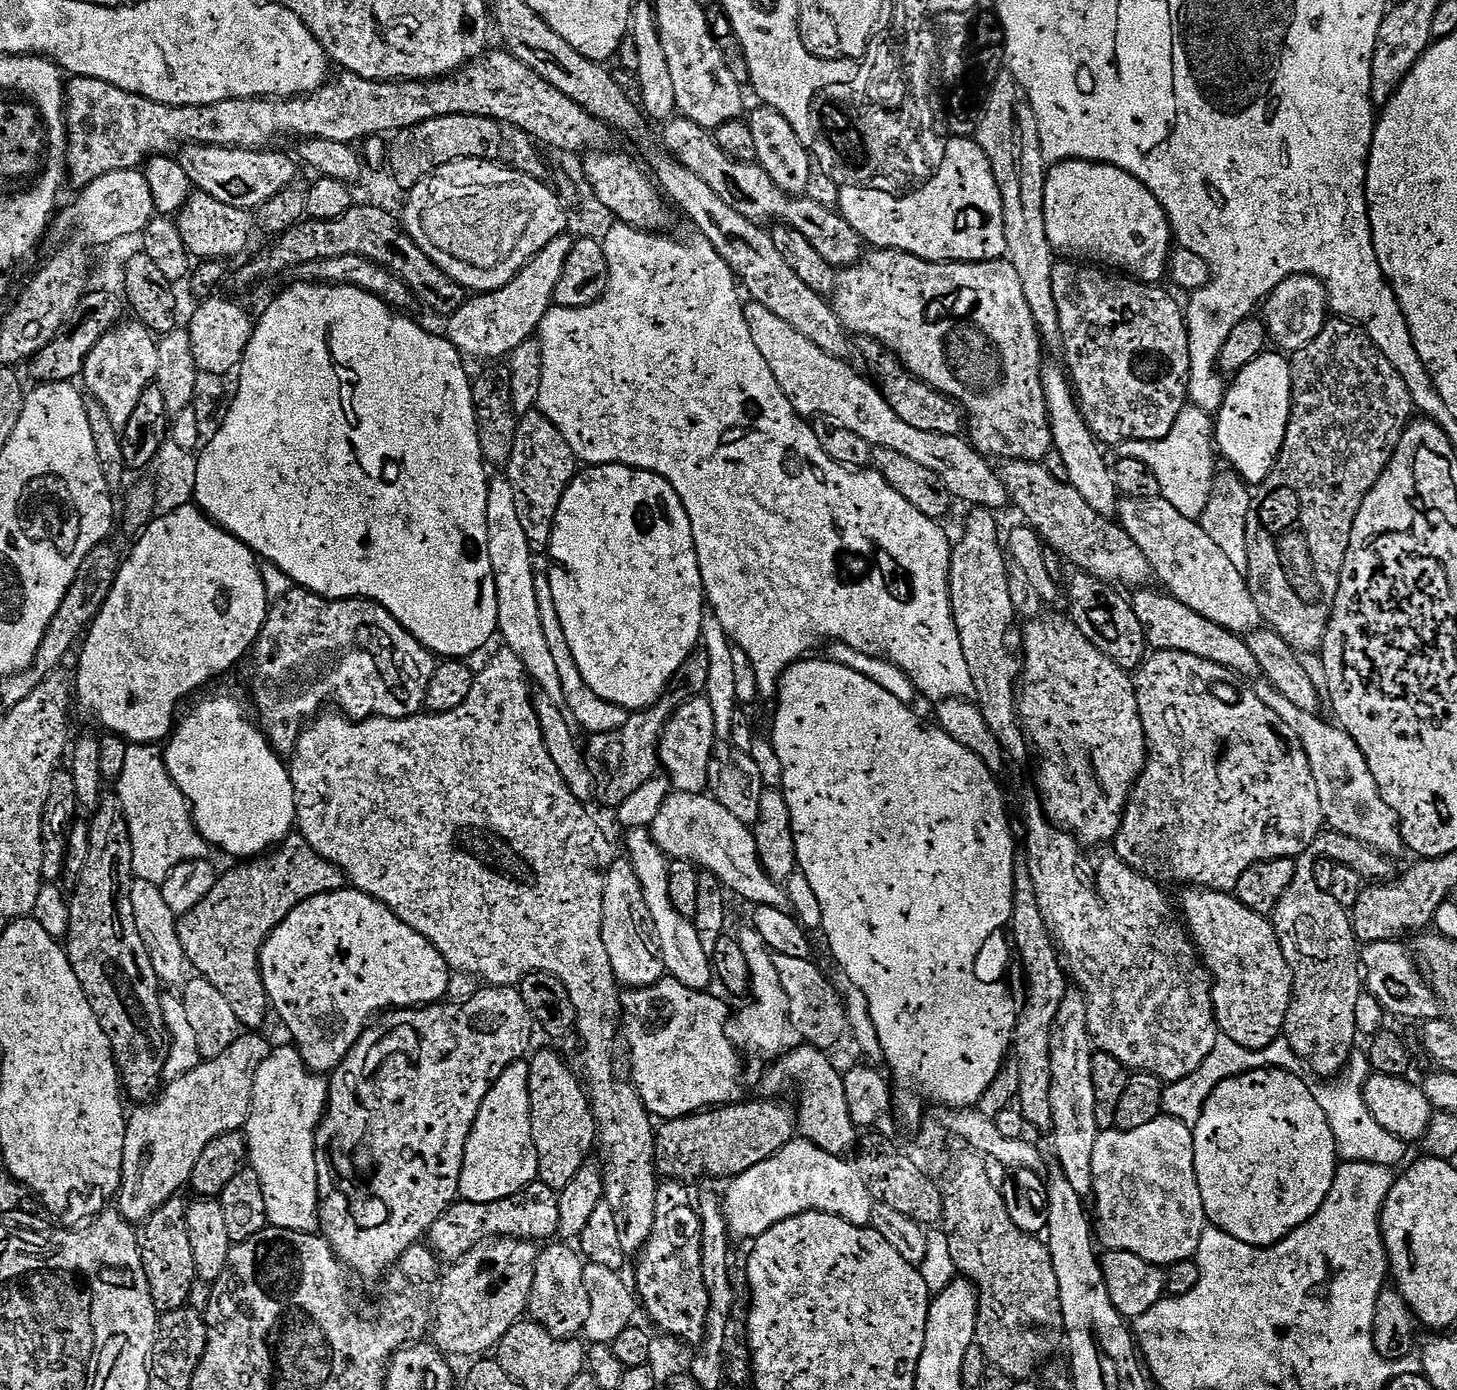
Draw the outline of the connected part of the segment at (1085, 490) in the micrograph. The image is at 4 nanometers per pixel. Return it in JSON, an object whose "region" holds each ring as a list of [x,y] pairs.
{"region":[[[1044,364],[1040,374],[1040,386],[1044,392],[1046,428],[1048,432],[1052,431],[1052,444],[1064,463],[1063,475],[1074,486],[1074,490],[1078,490],[1078,494],[1082,494],[1082,498],[1086,498],[1086,502],[1090,502],[1090,506],[1098,510],[1098,514],[1115,517],[1118,512],[1118,491],[1113,480],[1113,469],[1109,461],[1104,461],[1104,456],[1100,453],[1101,445],[1084,421],[1065,369],[1061,365],[1059,368],[1056,364]]]}

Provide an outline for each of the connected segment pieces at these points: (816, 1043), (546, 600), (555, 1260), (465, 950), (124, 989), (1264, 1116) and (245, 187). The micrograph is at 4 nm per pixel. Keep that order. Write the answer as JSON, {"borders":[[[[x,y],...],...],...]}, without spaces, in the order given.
{"borders":[[[[776,956],[778,978],[782,978],[782,990],[786,990],[788,999],[788,1022],[791,1031],[801,1036],[801,1041],[811,1047],[829,1050],[846,1036],[848,1017],[844,1014],[844,1002],[841,993],[834,987],[831,979],[820,973],[820,968],[812,964],[811,959]]],[[[537,575],[536,597],[538,598],[540,617],[542,618],[542,630],[546,634],[546,642],[550,642],[550,654],[554,654],[554,666],[558,666],[558,678],[562,684],[562,694],[564,695],[563,703],[566,705],[571,719],[577,725],[579,725],[578,723],[582,724],[588,732],[617,733],[619,728],[627,722],[630,715],[629,709],[618,706],[614,702],[606,702],[606,698],[598,698],[598,694],[594,694],[594,690],[590,690],[590,686],[586,686],[586,678],[582,678],[582,674],[574,662],[574,654],[570,654],[566,634],[562,634],[562,622],[556,613],[547,575]]],[[[552,1242],[547,1245],[548,1249],[539,1253],[536,1262],[536,1273],[534,1274],[534,1286],[528,1298],[527,1315],[535,1323],[555,1332],[558,1336],[572,1338],[583,1329],[586,1322],[586,1314],[590,1314],[590,1298],[586,1294],[586,1282],[584,1281],[584,1265],[579,1251],[575,1247],[564,1242]]],[[[504,646],[501,647],[501,652],[498,653],[481,672],[477,671],[475,673],[472,681],[472,689],[464,702],[459,704],[457,708],[451,708],[448,712],[429,711],[427,713],[428,716],[424,716],[425,714],[405,714],[399,718],[395,716],[372,714],[369,715],[369,720],[360,721],[356,721],[356,718],[349,718],[347,715],[344,715],[345,717],[318,717],[309,728],[307,725],[307,727],[301,731],[300,736],[296,739],[296,746],[290,753],[290,771],[292,773],[294,794],[296,795],[296,824],[298,825],[299,835],[303,836],[304,841],[306,841],[324,860],[329,860],[332,864],[336,865],[346,877],[347,883],[351,885],[351,887],[355,888],[358,892],[366,893],[367,896],[372,896],[376,900],[381,900],[399,920],[406,922],[414,930],[418,930],[418,934],[427,941],[427,943],[434,945],[438,950],[438,954],[442,954],[442,958],[447,962],[452,972],[468,972],[472,976],[479,977],[479,979],[488,986],[511,985],[513,983],[512,972],[520,972],[519,974],[549,972],[550,975],[556,976],[564,983],[566,990],[570,990],[570,1002],[574,1002],[574,1010],[576,1011],[575,1031],[577,1033],[580,1032],[580,1040],[584,1043],[584,1072],[582,1071],[582,1076],[586,1081],[586,1091],[592,1106],[592,1117],[596,1120],[598,1144],[599,1147],[604,1147],[604,1152],[608,1155],[608,1161],[603,1161],[602,1164],[602,1171],[604,1173],[604,1200],[610,1206],[610,1210],[614,1210],[614,1222],[618,1222],[618,1234],[622,1238],[622,1250],[626,1254],[636,1254],[644,1247],[644,1244],[650,1238],[650,1234],[654,1228],[654,1206],[656,1205],[656,1189],[658,1187],[655,1164],[655,1160],[658,1160],[658,1149],[656,1146],[657,1129],[654,1127],[654,1124],[652,1128],[652,1123],[654,1123],[653,1117],[650,1115],[647,1106],[642,1102],[640,1093],[636,1090],[636,1085],[632,1083],[629,1073],[626,1071],[625,1057],[624,1060],[620,1057],[620,1044],[622,1048],[622,988],[614,974],[614,966],[610,966],[610,954],[606,954],[606,942],[604,941],[604,873],[608,871],[608,868],[612,864],[614,853],[612,853],[612,844],[608,841],[607,834],[600,829],[599,822],[588,813],[589,809],[581,804],[578,798],[574,798],[574,794],[568,789],[567,784],[565,784],[562,774],[558,770],[558,766],[554,764],[554,758],[550,756],[550,750],[544,745],[542,726],[540,725],[538,714],[536,713],[534,695],[532,696],[531,691],[533,692],[533,689],[530,687],[530,677],[525,671],[523,662],[521,662],[507,646]]],[[[105,795],[90,816],[88,857],[78,874],[76,893],[70,896],[66,951],[74,974],[112,1043],[127,1095],[129,1092],[136,1102],[148,1102],[162,1084],[160,1071],[166,1068],[169,1037],[159,992],[162,981],[154,974],[150,954],[134,922],[134,906],[130,906],[133,879],[130,830],[124,808],[119,795]]],[[[1258,1068],[1253,1072],[1245,1072],[1230,1080],[1223,1080],[1213,1090],[1202,1112],[1202,1118],[1198,1120],[1193,1129],[1194,1138],[1194,1170],[1198,1174],[1198,1190],[1202,1190],[1202,1206],[1204,1215],[1215,1227],[1224,1232],[1229,1232],[1234,1238],[1246,1242],[1250,1246],[1268,1248],[1280,1240],[1285,1240],[1298,1226],[1302,1226],[1317,1210],[1326,1202],[1330,1190],[1334,1186],[1336,1169],[1338,1167],[1338,1153],[1336,1139],[1330,1130],[1330,1122],[1318,1106],[1312,1089],[1308,1082],[1299,1080],[1301,1077],[1294,1072],[1285,1072],[1283,1068]]],[[[192,142],[179,153],[178,159],[193,185],[207,196],[213,196],[227,204],[244,202],[240,200],[267,202],[298,176],[295,162],[286,153],[268,151],[272,150]]]]}

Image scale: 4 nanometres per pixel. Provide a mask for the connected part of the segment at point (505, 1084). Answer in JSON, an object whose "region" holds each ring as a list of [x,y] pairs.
{"region":[[[521,1058],[502,1070],[486,1094],[464,1147],[459,1191],[463,1199],[479,1204],[498,1202],[518,1194],[539,1177],[538,1154],[532,1137],[529,1082],[528,1060]]]}

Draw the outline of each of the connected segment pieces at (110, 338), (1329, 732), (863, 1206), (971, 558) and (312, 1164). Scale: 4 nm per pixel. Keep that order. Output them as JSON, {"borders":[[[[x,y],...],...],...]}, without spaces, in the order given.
{"borders":[[[[121,322],[113,326],[96,341],[84,360],[82,373],[82,380],[88,383],[90,396],[102,402],[110,420],[119,430],[123,430],[126,422],[130,422],[130,414],[134,414],[134,406],[138,406],[142,390],[155,381],[158,370],[157,337],[141,323],[131,323]]],[[[1299,706],[1287,711],[1281,711],[1280,717],[1282,722],[1286,722],[1286,726],[1290,726],[1290,730],[1294,730],[1310,762],[1314,786],[1318,786],[1318,802],[1322,806],[1325,825],[1329,829],[1357,839],[1370,848],[1399,849],[1402,841],[1398,822],[1386,806],[1378,790],[1378,782],[1374,782],[1374,774],[1370,774],[1370,766],[1362,750],[1358,750],[1354,738],[1350,738],[1350,734],[1331,719],[1323,720],[1316,712],[1301,710]]],[[[794,1138],[776,1155],[760,1160],[752,1164],[747,1170],[731,1181],[732,1189],[726,1192],[726,1217],[728,1227],[733,1233],[740,1236],[755,1238],[760,1233],[770,1230],[778,1222],[782,1222],[791,1216],[797,1216],[803,1212],[825,1212],[831,1216],[840,1216],[846,1222],[863,1228],[871,1225],[874,1201],[868,1182],[862,1178],[857,1165],[845,1159],[843,1156],[835,1156],[818,1146],[814,1146],[809,1140]]],[[[976,508],[964,520],[964,533],[960,541],[951,545],[952,561],[948,570],[948,597],[952,600],[954,626],[958,630],[958,642],[962,642],[962,655],[966,658],[966,666],[970,666],[971,687],[976,688],[975,699],[978,701],[980,713],[988,720],[993,730],[999,729],[1003,720],[1008,720],[1018,708],[1018,675],[1019,661],[1012,657],[1008,649],[1008,635],[1012,632],[1012,619],[1018,614],[1018,608],[1011,600],[1008,585],[1005,549],[997,541],[996,520],[984,508]]],[[[273,1047],[258,1066],[252,1109],[244,1123],[248,1160],[262,1182],[266,1214],[273,1228],[315,1233],[320,1227],[316,1132],[325,1116],[328,1090],[317,1073],[309,1072],[295,1047]]]]}

